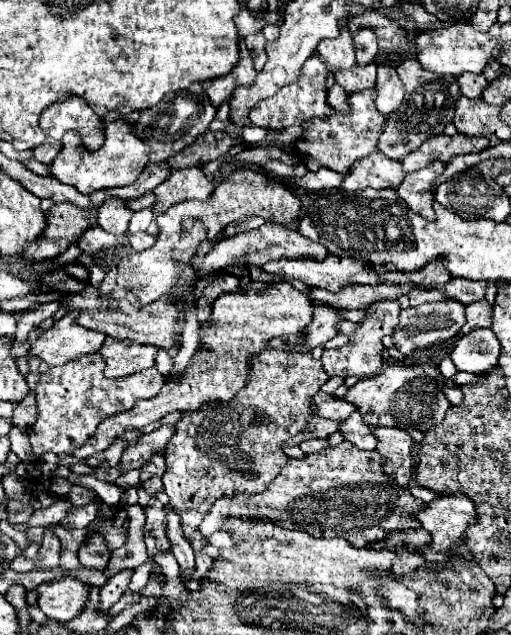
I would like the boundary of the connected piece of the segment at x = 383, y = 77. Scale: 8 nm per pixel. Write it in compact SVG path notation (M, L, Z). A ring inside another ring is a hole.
M380 64L376 82L376 108L382 114L388 114L400 108L402 100L404 100L404 88L402 80L396 76L396 70L390 64Z

